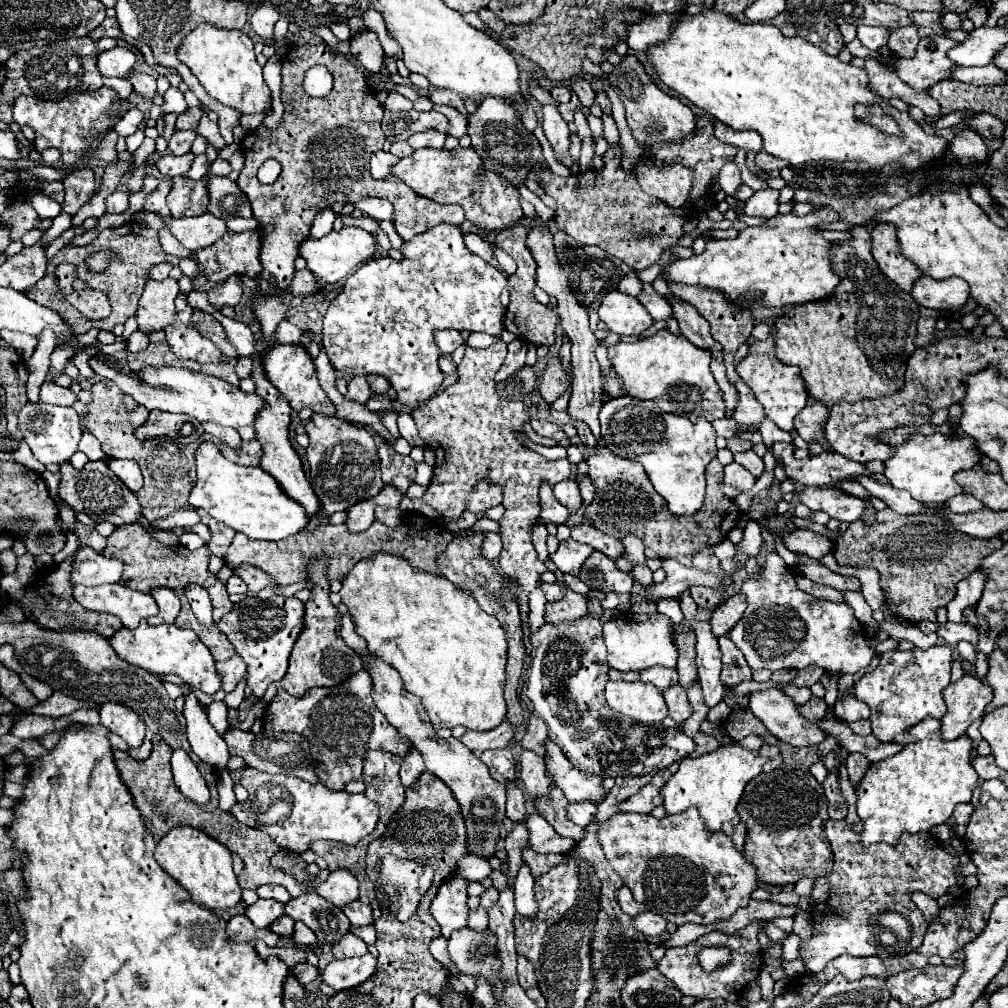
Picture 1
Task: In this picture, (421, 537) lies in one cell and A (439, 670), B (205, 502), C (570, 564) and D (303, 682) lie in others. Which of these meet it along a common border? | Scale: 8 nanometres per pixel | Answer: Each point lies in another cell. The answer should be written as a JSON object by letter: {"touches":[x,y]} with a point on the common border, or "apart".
{"A":{"touches":[398,557]},"B":{"touches":[271,540]},"C":"apart","D":{"touches":[315,560]}}

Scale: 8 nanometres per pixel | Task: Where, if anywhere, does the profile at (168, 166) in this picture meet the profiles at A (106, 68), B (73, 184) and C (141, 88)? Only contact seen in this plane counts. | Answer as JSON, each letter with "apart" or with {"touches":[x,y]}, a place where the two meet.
{"A":"apart","B":"apart","C":"apart"}

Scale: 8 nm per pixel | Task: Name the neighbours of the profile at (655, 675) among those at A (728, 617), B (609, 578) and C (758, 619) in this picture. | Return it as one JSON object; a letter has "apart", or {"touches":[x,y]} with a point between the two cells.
{"A":"apart","B":"apart","C":"apart"}

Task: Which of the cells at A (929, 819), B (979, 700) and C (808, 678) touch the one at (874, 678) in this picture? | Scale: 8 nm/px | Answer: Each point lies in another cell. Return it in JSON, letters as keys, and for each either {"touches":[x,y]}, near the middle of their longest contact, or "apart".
{"A":{"touches":[915,725]},"B":{"touches":[944,700]},"C":"apart"}

